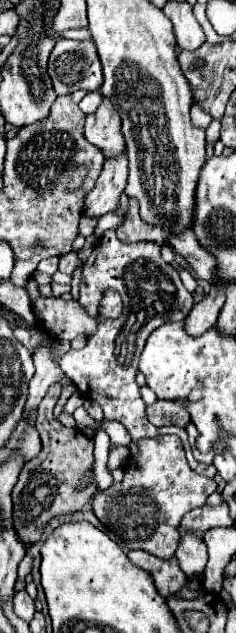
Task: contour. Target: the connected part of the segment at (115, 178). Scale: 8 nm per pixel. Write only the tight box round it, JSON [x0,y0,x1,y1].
[85,154,127,218]

